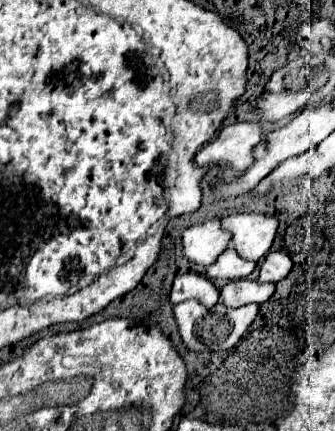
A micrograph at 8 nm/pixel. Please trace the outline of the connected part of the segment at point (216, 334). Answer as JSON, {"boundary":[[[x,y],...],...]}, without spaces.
{"boundary":[[[187,300],[187,302],[173,306],[173,316],[175,316],[177,328],[179,328],[181,340],[189,350],[219,352],[219,350],[233,348],[241,340],[241,336],[245,334],[245,330],[249,328],[253,318],[257,316],[257,310],[259,310],[259,304],[247,304],[247,306],[229,310],[221,302],[213,308],[205,308],[197,300]]]}

